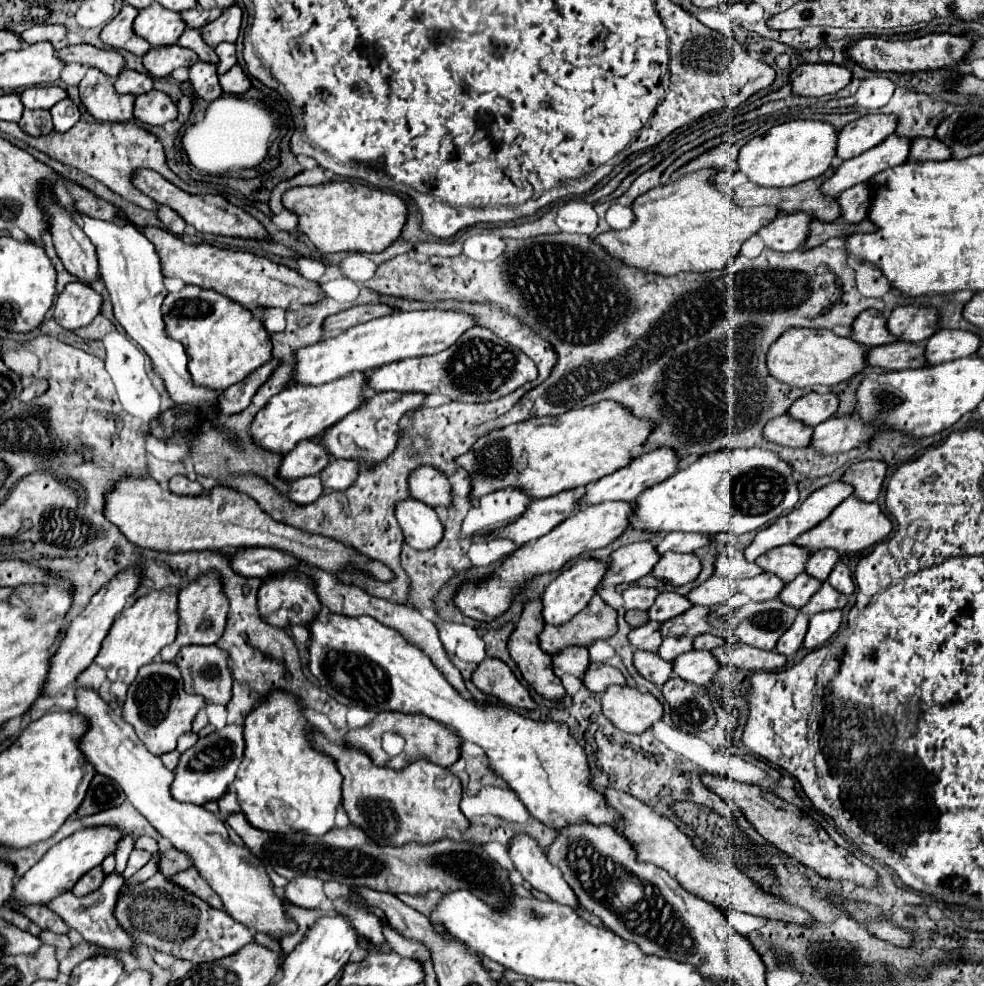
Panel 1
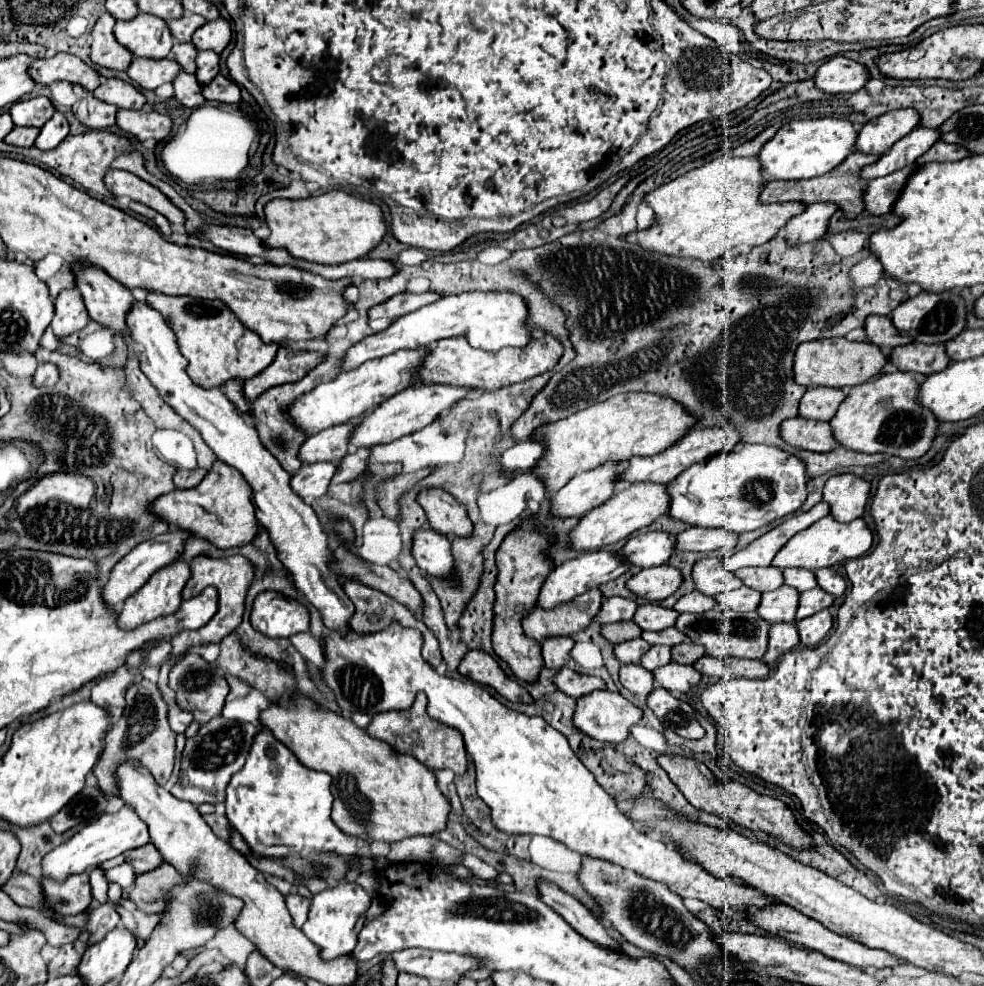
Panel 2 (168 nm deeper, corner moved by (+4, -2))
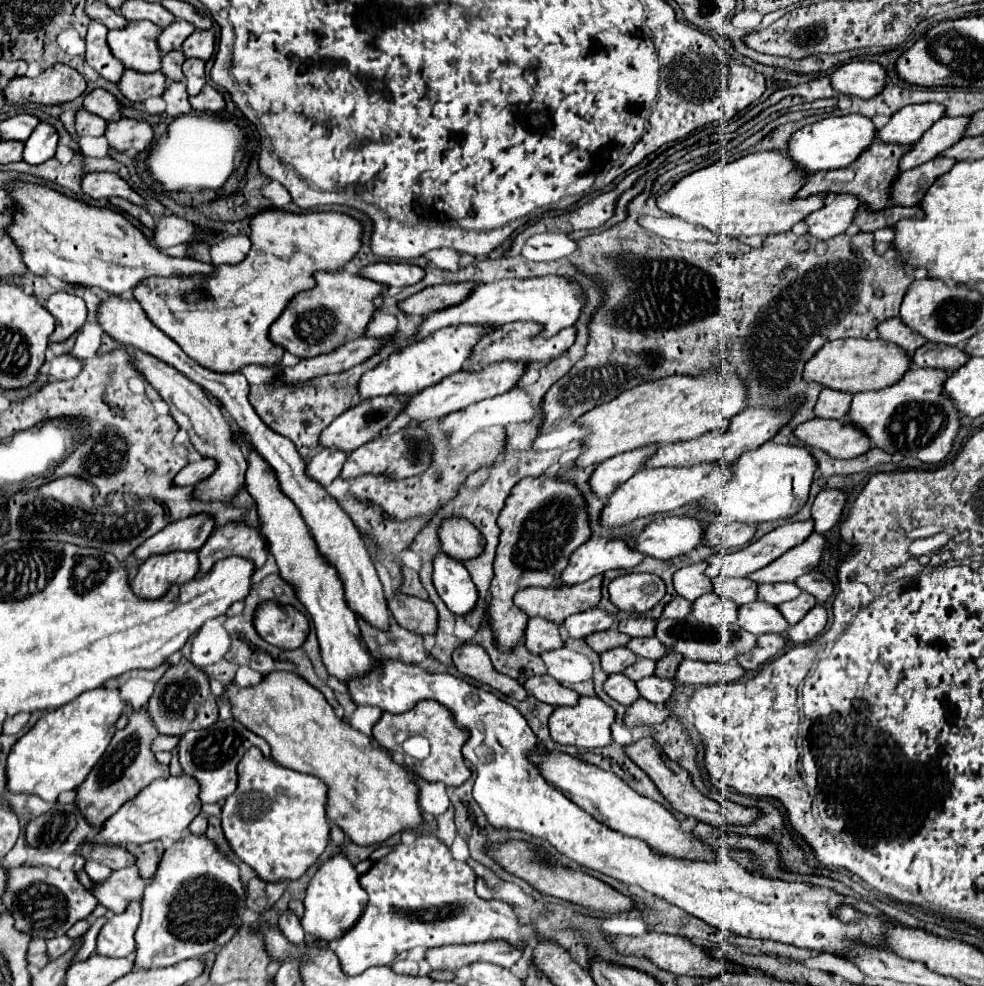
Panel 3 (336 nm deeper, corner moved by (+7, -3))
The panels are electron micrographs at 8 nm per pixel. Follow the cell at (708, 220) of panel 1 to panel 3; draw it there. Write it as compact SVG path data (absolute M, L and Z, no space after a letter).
M762 151L740 157L732 163L718 161L682 177L666 195L658 197L658 207L670 215L688 217L688 223L702 225L720 237L740 239L750 235L784 233L804 221L808 213L824 207L828 195L806 199L796 197L808 175L810 173L796 167L796 163L782 151Z

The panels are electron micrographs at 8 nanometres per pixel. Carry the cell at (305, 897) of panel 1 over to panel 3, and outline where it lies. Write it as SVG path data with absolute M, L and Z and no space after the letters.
M292 911L282 913L282 917L278 921L278 929L288 939L288 943L292 943L292 945L300 945L306 939L306 933L300 925L300 919Z

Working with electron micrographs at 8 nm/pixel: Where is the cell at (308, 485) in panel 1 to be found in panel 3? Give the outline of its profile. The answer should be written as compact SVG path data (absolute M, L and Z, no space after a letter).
M324 447L324 449L320 449L320 453L316 453L310 459L306 471L320 485L328 487L340 475L346 459L348 459L348 453L344 453L344 451L336 449L336 447Z

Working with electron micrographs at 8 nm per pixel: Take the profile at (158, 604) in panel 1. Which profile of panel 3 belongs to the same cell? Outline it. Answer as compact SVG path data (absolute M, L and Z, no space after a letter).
M170 551L150 555L132 579L132 591L144 599L164 595L168 583L186 583L198 573L198 551Z

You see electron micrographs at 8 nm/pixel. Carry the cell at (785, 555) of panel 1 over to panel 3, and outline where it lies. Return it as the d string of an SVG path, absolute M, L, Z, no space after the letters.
M716 577L712 579L714 593L720 597L732 599L736 605L746 605L756 599L756 587L758 583L752 583L746 577Z

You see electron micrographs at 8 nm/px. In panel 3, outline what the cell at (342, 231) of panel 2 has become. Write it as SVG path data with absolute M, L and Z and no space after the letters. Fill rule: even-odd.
M268 209L268 211L262 211L258 213L252 221L250 221L250 241L252 241L252 249L250 253L246 255L246 259L238 265L216 265L214 273L212 275L190 275L190 277L150 277L142 283L138 283L134 287L134 299L140 303L140 307L144 309L144 313L148 315L148 319L160 329L164 331L170 339L174 339L184 353L188 353L196 363L200 363L202 367L208 367L212 371L220 371L220 373L234 373L234 371L240 371L244 365L266 365L266 367L274 367L280 363L282 355L284 355L284 347L278 347L276 343L272 343L268 339L268 329L270 325L274 323L274 319L280 317L280 313L286 309L286 305L290 303L290 299L300 293L300 291L308 291L310 287L316 285L314 281L314 273L316 271L336 271L340 267L344 267L360 249L360 235L362 235L362 225L344 215L344 213L332 213L332 211L326 211L326 213L286 213L286 211L274 211L274 209ZM194 291L200 291L204 295L202 301L186 301L186 295L194 293Z

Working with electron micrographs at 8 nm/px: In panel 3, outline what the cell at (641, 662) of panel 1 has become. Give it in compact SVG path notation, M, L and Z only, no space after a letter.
M624 673L610 675L604 683L604 691L606 691L608 697L612 697L614 701L618 701L624 707L632 705L640 697L640 695L636 695L634 681L628 681L628 677Z

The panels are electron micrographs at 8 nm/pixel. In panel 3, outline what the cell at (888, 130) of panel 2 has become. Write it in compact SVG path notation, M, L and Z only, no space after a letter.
M922 103L908 105L900 109L888 125L878 129L878 139L884 143L900 143L912 145L916 143L924 131L928 131L936 119L944 117L944 105L940 103Z

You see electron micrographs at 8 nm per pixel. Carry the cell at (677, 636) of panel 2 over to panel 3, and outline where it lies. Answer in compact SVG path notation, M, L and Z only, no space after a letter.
M650 637L650 639L630 639L626 647L634 655L638 655L642 659L652 659L652 661L662 659L666 655L666 651L668 651L656 637Z

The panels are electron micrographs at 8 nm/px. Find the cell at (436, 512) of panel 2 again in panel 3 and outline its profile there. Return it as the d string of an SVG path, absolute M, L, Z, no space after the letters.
M446 519L438 535L442 551L460 563L480 557L486 545L484 535L466 519Z

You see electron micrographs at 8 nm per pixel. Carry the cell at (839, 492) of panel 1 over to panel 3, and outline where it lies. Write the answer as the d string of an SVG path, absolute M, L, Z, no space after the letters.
M808 519L808 521L796 521L796 523L784 523L784 525L776 527L774 531L766 533L764 537L760 537L758 541L750 543L750 545L744 547L744 549L738 549L738 551L732 551L732 553L714 553L714 555L710 555L710 557L706 559L708 567L706 567L704 573L706 573L710 579L712 579L712 577L718 577L718 575L722 575L722 577L746 577L746 575L750 575L750 573L766 567L768 563L772 563L774 559L778 559L780 555L784 555L784 553L790 551L792 547L804 543L804 539L808 539L812 531L814 531L812 519Z

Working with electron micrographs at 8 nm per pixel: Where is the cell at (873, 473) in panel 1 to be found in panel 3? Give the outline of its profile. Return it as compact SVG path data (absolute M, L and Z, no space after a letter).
M824 489L818 493L812 505L812 519L814 519L814 531L826 533L830 531L842 517L842 509L846 503L846 493L836 489Z

